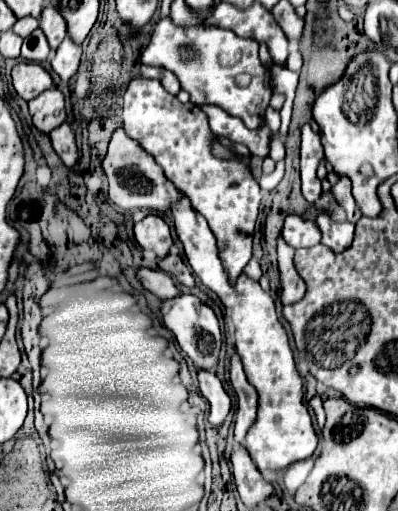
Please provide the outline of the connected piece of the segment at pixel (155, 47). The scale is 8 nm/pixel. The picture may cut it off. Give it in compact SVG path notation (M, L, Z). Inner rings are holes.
M170 18L156 24L150 44L142 52L142 64L162 66L176 74L182 90L190 94L192 104L216 104L230 116L242 118L246 126L258 128L264 124L264 110L268 108L272 86L270 70L258 58L258 42L252 44L248 38L238 38L230 30L222 28L178 28ZM246 80L246 84L240 84Z

